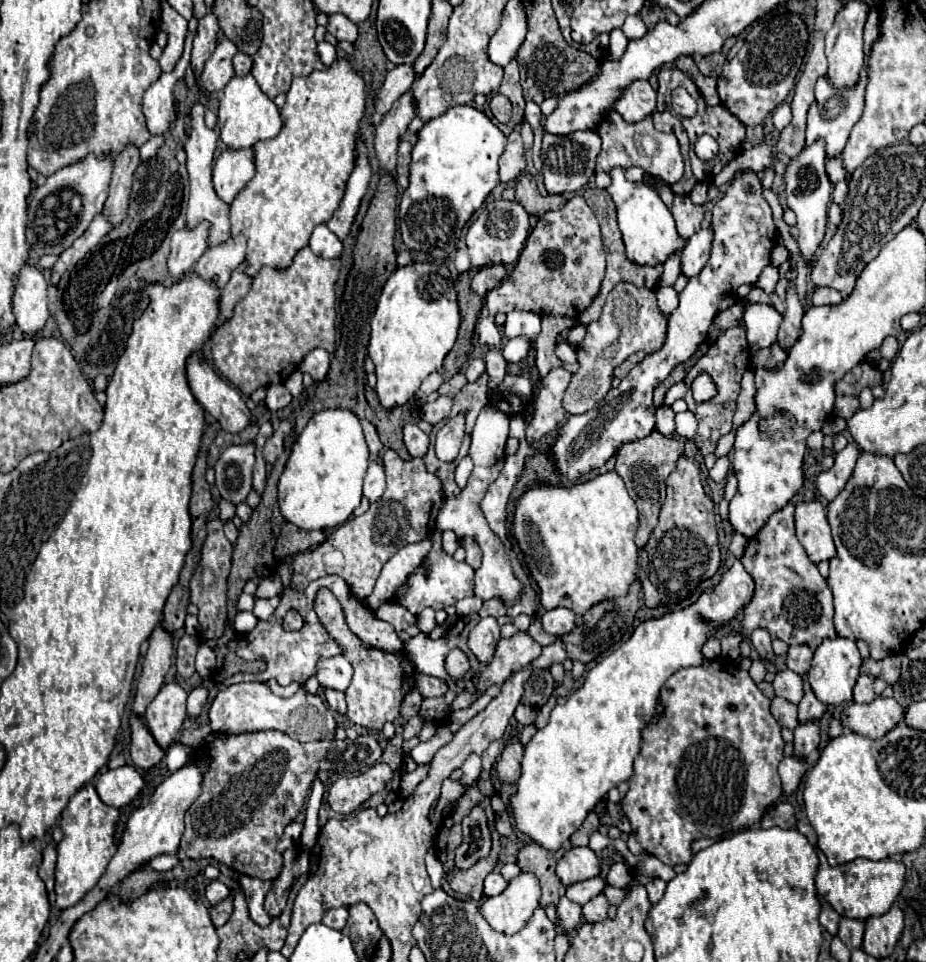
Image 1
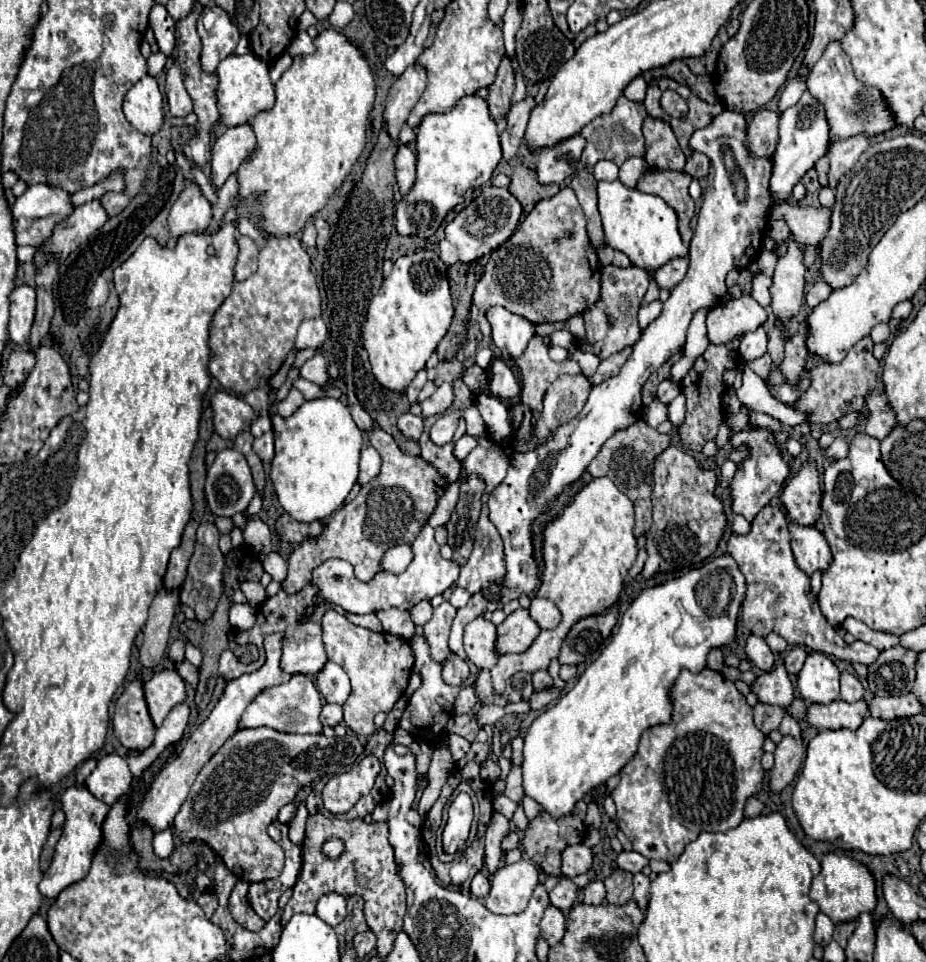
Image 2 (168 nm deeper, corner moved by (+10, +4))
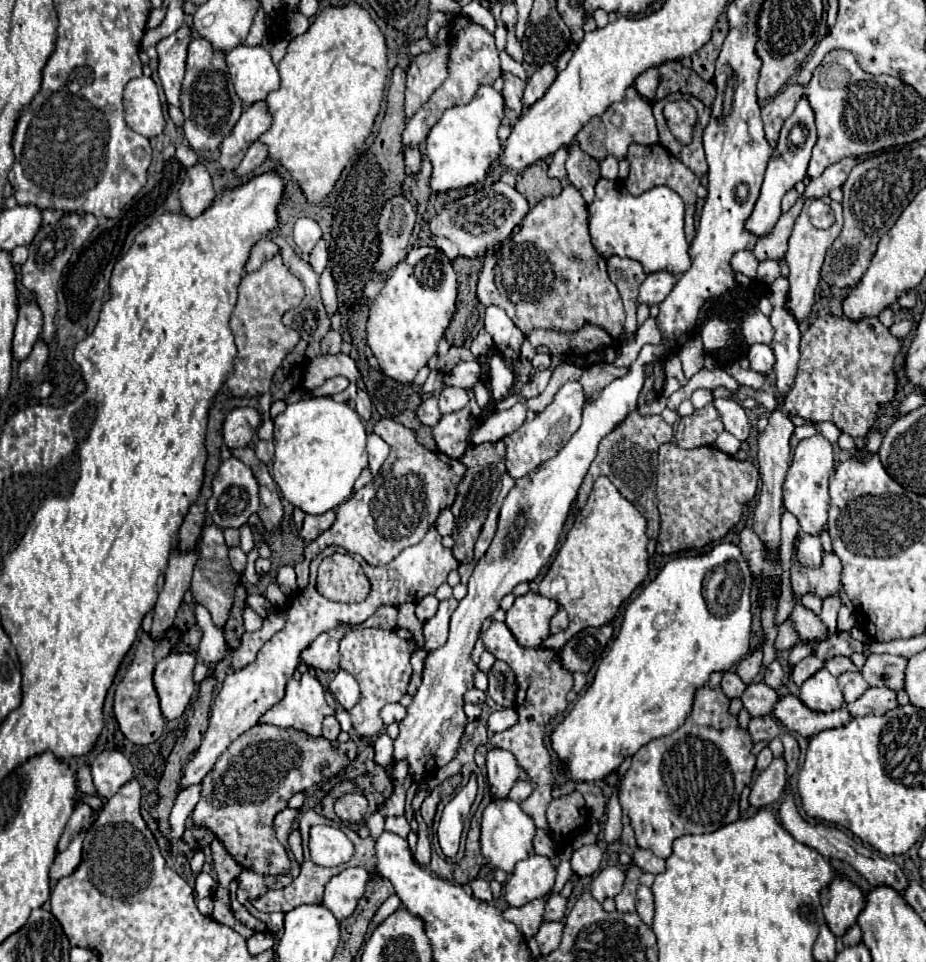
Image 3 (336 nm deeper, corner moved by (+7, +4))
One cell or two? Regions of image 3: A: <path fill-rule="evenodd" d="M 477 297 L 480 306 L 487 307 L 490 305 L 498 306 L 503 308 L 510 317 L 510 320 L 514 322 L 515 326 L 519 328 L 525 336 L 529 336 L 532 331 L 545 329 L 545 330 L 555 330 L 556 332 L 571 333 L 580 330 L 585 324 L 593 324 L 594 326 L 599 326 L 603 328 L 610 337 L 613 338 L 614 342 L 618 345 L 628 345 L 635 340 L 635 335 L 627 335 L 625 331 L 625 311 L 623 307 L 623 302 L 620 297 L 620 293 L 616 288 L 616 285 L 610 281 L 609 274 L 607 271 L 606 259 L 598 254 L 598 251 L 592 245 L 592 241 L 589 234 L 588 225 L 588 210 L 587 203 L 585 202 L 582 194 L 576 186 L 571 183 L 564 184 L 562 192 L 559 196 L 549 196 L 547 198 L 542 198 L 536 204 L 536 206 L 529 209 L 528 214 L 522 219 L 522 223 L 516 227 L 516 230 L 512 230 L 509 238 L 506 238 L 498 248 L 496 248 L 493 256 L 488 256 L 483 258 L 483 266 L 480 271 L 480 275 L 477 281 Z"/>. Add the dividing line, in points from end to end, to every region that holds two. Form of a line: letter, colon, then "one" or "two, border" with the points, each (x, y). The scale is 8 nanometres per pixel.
A: one

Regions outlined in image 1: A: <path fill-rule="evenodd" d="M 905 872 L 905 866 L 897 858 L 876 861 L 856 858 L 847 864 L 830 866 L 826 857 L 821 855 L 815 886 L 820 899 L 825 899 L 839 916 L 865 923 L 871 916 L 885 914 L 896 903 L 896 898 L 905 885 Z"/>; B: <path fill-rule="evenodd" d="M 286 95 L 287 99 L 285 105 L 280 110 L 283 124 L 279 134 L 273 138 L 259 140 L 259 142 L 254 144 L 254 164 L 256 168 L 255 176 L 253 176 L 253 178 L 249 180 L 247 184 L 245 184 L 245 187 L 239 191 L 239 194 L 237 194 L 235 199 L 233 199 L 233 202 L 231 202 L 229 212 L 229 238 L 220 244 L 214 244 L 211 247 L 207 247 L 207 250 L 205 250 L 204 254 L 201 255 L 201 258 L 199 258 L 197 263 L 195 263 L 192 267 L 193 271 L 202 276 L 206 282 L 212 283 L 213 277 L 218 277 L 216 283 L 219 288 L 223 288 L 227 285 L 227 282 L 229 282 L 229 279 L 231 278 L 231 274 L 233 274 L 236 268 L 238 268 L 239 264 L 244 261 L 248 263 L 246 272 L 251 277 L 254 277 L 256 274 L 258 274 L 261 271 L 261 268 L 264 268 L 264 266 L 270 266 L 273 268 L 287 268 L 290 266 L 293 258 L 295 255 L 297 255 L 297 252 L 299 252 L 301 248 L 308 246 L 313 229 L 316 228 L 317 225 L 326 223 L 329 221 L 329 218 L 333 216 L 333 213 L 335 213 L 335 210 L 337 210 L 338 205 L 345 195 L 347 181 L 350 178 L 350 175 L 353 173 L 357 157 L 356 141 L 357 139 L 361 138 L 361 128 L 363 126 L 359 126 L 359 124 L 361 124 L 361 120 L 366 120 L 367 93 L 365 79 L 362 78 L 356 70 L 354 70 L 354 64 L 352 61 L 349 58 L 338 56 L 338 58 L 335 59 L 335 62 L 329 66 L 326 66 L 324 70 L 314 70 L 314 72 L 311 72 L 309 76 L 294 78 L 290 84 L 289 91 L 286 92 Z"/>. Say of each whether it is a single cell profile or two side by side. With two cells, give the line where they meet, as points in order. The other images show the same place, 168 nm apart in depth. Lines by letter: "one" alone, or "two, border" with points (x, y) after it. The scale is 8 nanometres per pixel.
A: one
B: two, border (230, 235), (240, 234), (245, 239), (246, 260)

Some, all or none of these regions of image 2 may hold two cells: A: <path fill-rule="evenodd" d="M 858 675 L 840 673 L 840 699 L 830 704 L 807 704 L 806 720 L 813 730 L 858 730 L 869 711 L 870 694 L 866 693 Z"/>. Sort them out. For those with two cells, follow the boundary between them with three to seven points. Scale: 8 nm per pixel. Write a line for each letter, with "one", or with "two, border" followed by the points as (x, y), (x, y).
A: two, border (840, 699), (847, 702), (864, 698), (868, 699)

